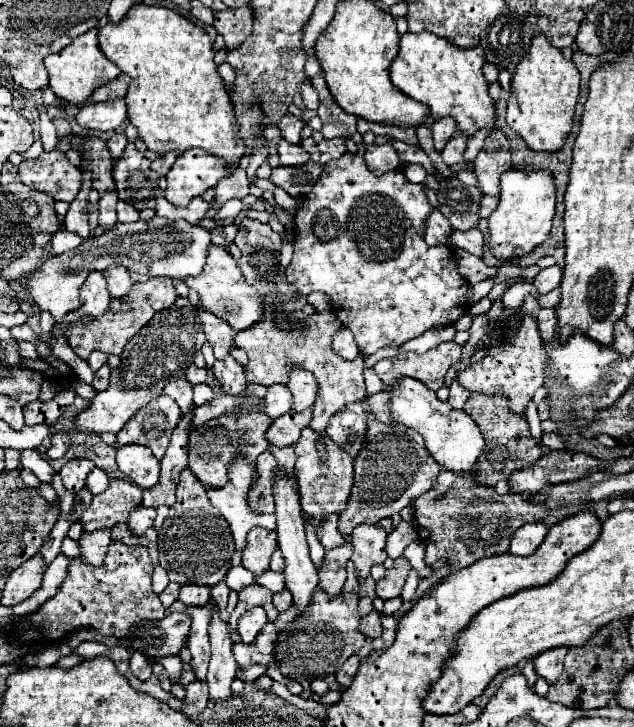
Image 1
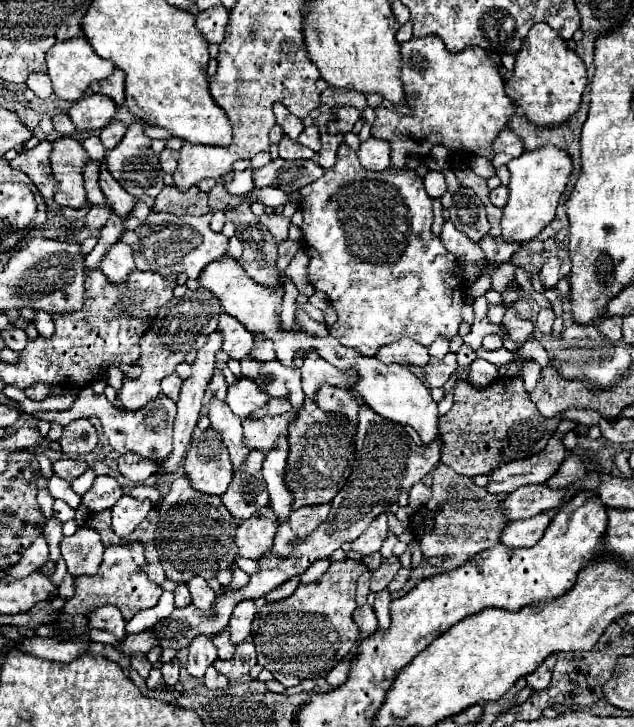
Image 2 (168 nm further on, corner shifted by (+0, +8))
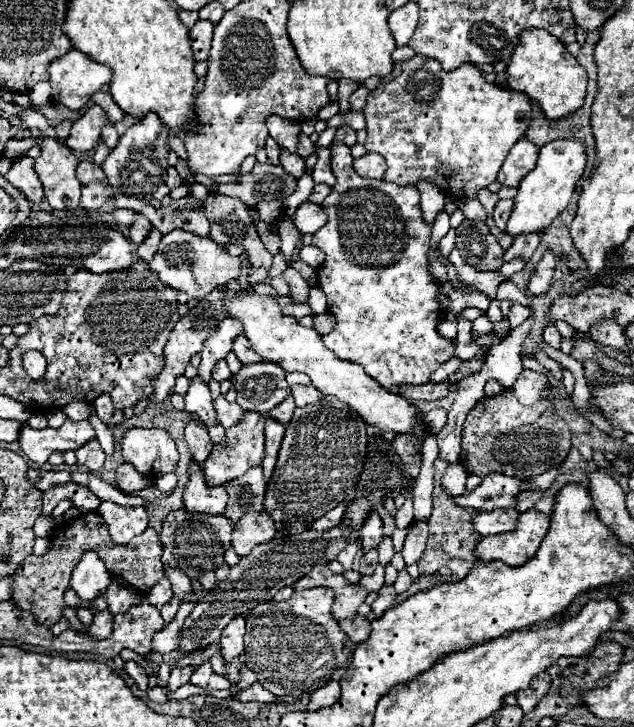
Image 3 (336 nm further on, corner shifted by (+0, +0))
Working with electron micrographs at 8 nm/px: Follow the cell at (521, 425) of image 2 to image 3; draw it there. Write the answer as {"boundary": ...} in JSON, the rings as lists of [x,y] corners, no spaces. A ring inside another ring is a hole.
{"boundary":[[[508,389],[494,397],[480,399],[468,413],[462,429],[462,453],[460,463],[468,473],[486,477],[490,473],[502,473],[518,477],[522,481],[542,475],[544,471],[560,465],[570,451],[570,431],[554,407],[546,401],[546,395],[532,405],[524,407]]]}

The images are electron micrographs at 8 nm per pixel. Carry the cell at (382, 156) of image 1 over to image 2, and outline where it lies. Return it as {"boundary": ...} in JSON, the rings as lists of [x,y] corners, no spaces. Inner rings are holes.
{"boundary":[[[370,137],[368,141],[364,141],[360,145],[358,159],[360,159],[362,167],[366,167],[368,171],[384,171],[390,167],[390,163],[388,163],[390,147],[388,147],[388,143],[384,143],[384,139]]]}

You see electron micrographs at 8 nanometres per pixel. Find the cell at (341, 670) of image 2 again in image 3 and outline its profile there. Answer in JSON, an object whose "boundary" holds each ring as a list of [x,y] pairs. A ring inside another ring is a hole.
{"boundary":[[[330,681],[326,687],[320,687],[318,691],[312,693],[310,703],[308,703],[308,711],[318,711],[324,707],[330,707],[338,699],[340,699],[340,685],[336,681]]]}

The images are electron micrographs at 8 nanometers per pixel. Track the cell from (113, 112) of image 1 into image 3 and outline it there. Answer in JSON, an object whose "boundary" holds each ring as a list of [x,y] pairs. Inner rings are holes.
{"boundary":[[[92,105],[86,109],[86,113],[72,125],[72,131],[68,135],[68,139],[64,141],[72,151],[78,153],[86,153],[90,149],[94,149],[100,141],[100,131],[102,127],[108,123],[106,113],[102,111],[102,107]]]}

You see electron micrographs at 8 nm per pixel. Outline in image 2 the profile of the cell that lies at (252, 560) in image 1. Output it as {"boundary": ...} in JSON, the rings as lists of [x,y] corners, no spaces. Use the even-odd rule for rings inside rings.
{"boundary":[[[264,507],[250,519],[242,521],[236,531],[238,553],[248,559],[260,559],[262,555],[266,555],[272,549],[276,527],[278,521],[272,507]]]}

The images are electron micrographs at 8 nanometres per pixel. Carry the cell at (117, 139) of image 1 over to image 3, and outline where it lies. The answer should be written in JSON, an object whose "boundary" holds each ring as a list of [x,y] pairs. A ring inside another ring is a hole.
{"boundary":[[[106,123],[106,125],[104,125],[100,139],[108,145],[108,149],[114,149],[114,147],[116,147],[116,143],[118,143],[118,133],[116,133],[116,129],[114,129],[112,123]]]}

